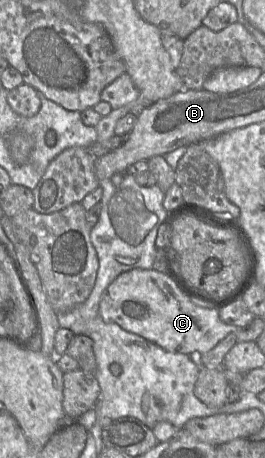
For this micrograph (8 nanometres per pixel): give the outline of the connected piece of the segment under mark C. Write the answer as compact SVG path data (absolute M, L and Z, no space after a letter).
M135 268L121 273L103 292L99 314L106 323L116 323L127 332L137 334L166 351L198 357L213 349L229 333L236 332L235 326L224 323L219 317L221 308L194 297L171 274L155 269Z

